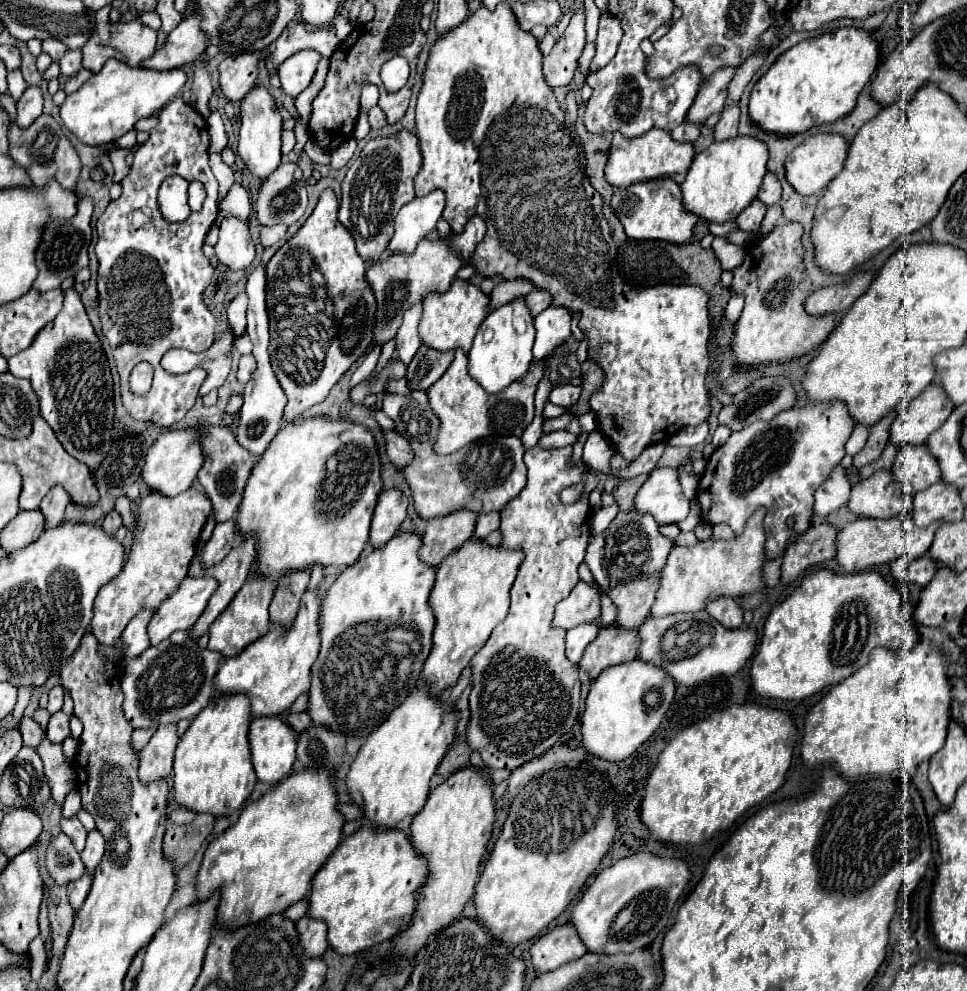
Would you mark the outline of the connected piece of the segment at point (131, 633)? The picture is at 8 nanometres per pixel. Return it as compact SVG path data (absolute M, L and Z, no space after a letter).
M141 610L123 630L123 658L139 658L149 648L149 636L145 636L145 628L153 616L153 610Z

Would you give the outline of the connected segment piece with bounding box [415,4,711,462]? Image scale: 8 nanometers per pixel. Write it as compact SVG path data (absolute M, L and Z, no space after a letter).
M499 4L493 12L487 10L485 6L479 8L461 26L457 26L453 32L449 32L449 36L435 42L435 46L429 52L427 70L425 70L425 76L423 76L423 88L421 88L419 98L417 98L417 130L419 130L417 138L419 138L421 152L423 152L423 166L421 166L419 174L415 176L415 196L427 196L433 190L443 190L445 196L447 196L447 206L443 210L443 218L449 222L453 234L461 234L471 216L483 216L483 220L487 224L487 234L485 234L483 242L479 242L473 256L467 260L467 266L473 266L481 276L485 276L485 278L501 276L503 280L523 278L523 280L535 284L535 288L547 290L551 294L551 306L563 306L571 314L581 314L581 330L589 338L587 354L605 372L603 386L589 400L591 410L597 414L599 426L613 420L613 426L621 434L605 434L605 438L611 440L615 452L619 452L627 462L631 462L647 446L669 440L677 430L681 430L685 426L697 426L697 424L705 422L707 416L709 416L709 400L707 400L709 392L705 388L707 366L711 362L709 356L707 356L707 342L709 342L709 336L711 336L711 320L709 320L709 312L707 312L709 298L697 286L661 284L661 286L635 288L629 282L625 282L623 278L619 278L617 294L613 294L613 288L611 288L613 274L611 272L613 272L613 264L617 262L617 246L615 246L615 242L611 238L611 226L609 226L609 222L605 220L605 216L601 212L603 198L589 184L589 178L587 178L587 172L585 172L587 164L585 164L583 146L571 134L571 130L567 130L567 126L565 126L565 114L563 114L561 106L557 104L553 90L547 86L547 82L543 78L541 60L543 60L543 54L541 54L541 50L537 46L535 36L531 32L525 32L525 30L517 28L517 22L513 20L513 12L511 12L511 8L507 4Z

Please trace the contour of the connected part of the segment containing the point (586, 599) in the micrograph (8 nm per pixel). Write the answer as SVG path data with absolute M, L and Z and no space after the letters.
M579 582L571 594L555 608L553 628L569 630L585 622L595 622L599 616L599 588Z

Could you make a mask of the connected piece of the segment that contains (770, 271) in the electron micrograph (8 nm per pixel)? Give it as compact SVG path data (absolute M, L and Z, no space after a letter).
M795 222L779 224L767 238L761 240L761 262L751 268L751 252L745 262L733 270L735 280L731 284L733 294L745 296L745 306L735 322L731 338L731 350L735 354L735 366L761 368L775 362L791 362L815 350L835 328L837 318L809 316L803 310L807 294L801 292L799 282L803 274L803 226Z

